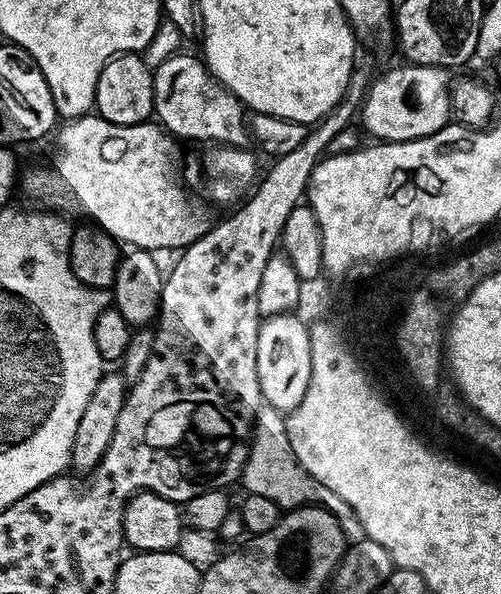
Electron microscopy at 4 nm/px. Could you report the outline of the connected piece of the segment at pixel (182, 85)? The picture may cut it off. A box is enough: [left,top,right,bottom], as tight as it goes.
[152,52,250,147]

